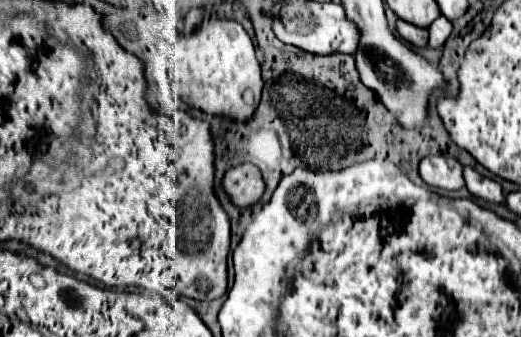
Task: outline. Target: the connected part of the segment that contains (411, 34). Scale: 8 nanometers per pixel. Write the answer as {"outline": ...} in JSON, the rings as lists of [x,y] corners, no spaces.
{"outline":[[[402,19],[396,21],[396,27],[398,27],[398,33],[404,41],[412,43],[414,47],[426,47],[428,45],[428,29],[420,29],[420,27],[414,27],[412,23],[406,23]]]}

